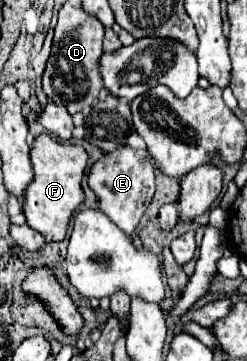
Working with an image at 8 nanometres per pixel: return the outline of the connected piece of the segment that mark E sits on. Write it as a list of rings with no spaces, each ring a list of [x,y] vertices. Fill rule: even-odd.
[[[120,146],[114,152],[108,152],[90,168],[88,186],[96,192],[100,200],[100,210],[130,236],[154,196],[154,168],[150,164],[148,152],[128,146]]]

